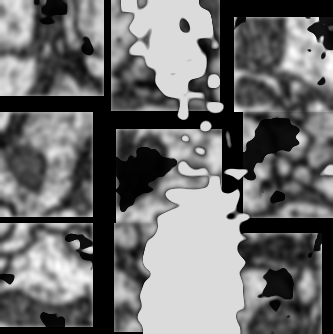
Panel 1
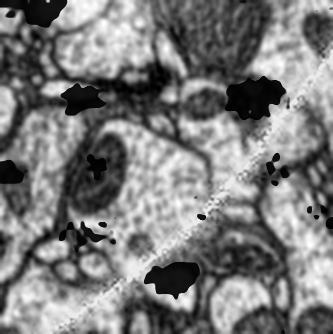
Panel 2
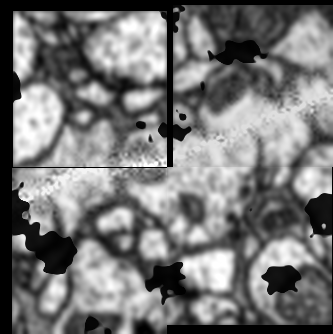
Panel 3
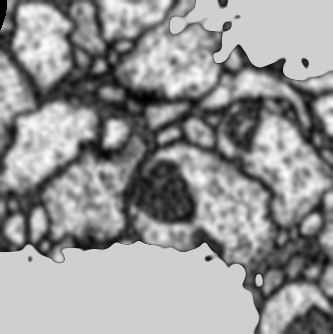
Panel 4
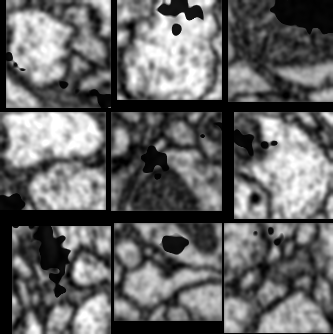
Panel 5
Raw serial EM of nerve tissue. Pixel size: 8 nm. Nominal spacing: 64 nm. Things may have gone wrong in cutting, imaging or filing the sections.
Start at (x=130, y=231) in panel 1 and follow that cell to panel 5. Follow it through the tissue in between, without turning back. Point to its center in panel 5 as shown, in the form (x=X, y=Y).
(x=148, y=286)

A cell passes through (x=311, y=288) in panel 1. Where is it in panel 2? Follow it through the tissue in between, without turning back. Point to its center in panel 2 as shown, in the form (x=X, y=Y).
(x=281, y=295)

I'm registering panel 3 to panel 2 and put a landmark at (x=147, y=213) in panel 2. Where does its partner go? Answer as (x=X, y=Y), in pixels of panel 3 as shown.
(x=201, y=175)

